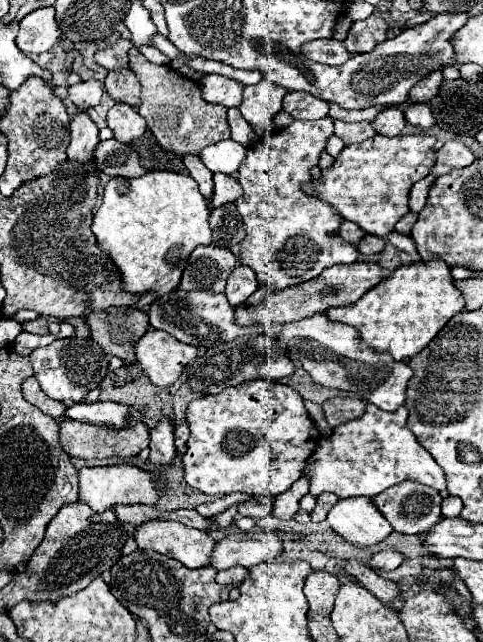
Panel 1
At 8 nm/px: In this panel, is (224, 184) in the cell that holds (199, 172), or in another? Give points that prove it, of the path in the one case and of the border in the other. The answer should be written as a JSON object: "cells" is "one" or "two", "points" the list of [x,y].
{"cells":"two","points":[[210,202],[213,200],[214,174]]}

